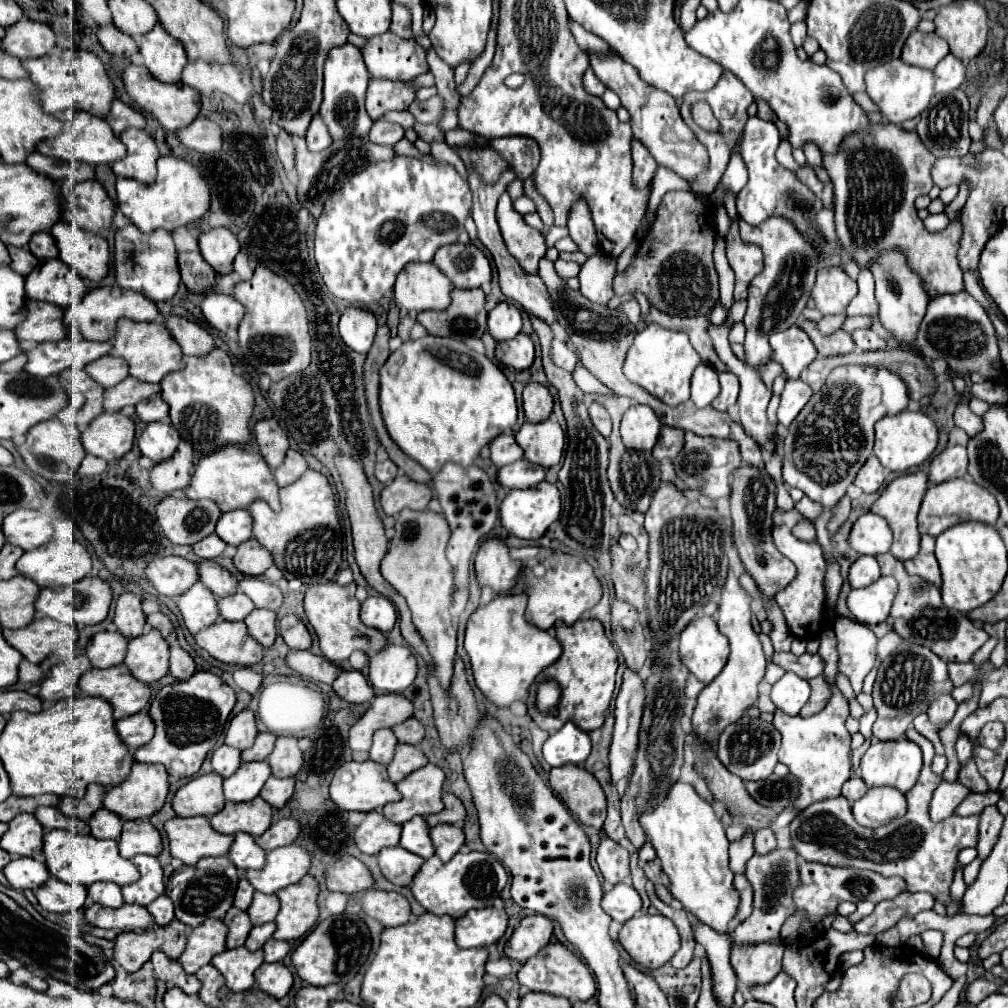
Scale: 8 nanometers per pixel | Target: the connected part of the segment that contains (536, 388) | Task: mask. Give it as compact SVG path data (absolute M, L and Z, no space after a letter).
M535 382L527 384L523 390L523 410L525 410L527 422L537 424L547 420L553 412L553 398L549 390Z

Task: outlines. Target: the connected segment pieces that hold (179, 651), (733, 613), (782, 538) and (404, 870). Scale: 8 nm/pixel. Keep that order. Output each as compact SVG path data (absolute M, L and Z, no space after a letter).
M171 646L171 670L169 672L175 680L187 680L195 674L195 660L181 646Z
M729 572L727 584L723 588L721 594L721 604L719 604L719 630L727 636L729 646L731 646L731 654L729 654L729 662L723 668L723 672L711 682L707 684L699 696L697 696L697 706L693 712L693 732L697 738L701 738L703 742L713 742L721 736L721 732L737 722L739 718L743 718L743 714L757 704L759 698L759 682L765 676L765 654L761 648L761 642L751 626L751 596L747 596L747 592L741 588L737 576L733 572Z
M775 510L773 512L773 542L777 546L777 550L787 556L795 568L797 568L797 576L787 584L787 588L779 590L775 594L775 602L779 604L779 608L783 610L789 630L801 638L801 640L811 640L817 638L821 634L821 612L825 606L825 596L823 596L823 576L825 576L825 560L823 560L823 552L819 544L809 544L809 542L801 542L791 534L791 528L801 520L799 512L793 510Z
M401 846L383 848L383 852L379 852L377 858L383 876L397 886L411 886L415 874L421 870L421 864L425 862L421 856L413 856L411 852L405 852Z

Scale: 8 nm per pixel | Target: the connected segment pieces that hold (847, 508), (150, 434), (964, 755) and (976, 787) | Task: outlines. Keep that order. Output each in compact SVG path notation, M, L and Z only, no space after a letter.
M843 496L843 498L839 500L839 504L833 508L833 516L831 516L829 524L827 524L829 534L835 534L835 532L837 532L837 528L847 520L849 512L851 512L851 500L849 500L849 496Z
M153 422L149 424L137 440L139 450L153 464L159 464L173 456L179 444L179 432L169 422Z
M965 734L959 736L959 740L957 740L957 744L955 744L955 750L957 750L959 762L965 764L965 760L971 758L971 750L973 750L973 746L971 746L971 738L965 736Z
M967 760L967 764L959 770L959 776L957 776L957 782L961 782L963 786L971 788L973 792L987 792L989 786L987 782L983 780L983 776L977 772L977 766L975 766L975 760Z

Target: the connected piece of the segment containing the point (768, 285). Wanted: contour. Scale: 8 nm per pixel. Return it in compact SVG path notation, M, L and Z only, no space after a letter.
M771 216L771 220L765 220L759 226L751 226L741 220L739 228L745 242L761 246L765 260L763 272L757 274L749 286L749 304L743 320L747 326L747 338L743 344L747 352L747 364L757 368L771 356L771 346L767 338L769 332L775 332L779 326L793 326L797 316L805 310L807 300L811 298L811 288L815 284L821 254L813 248L813 244L805 240L805 236L791 220L779 216Z

